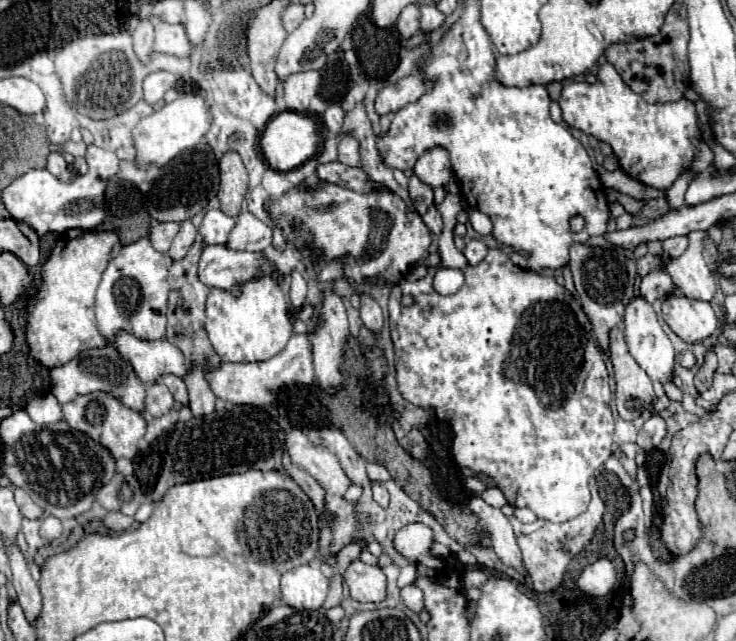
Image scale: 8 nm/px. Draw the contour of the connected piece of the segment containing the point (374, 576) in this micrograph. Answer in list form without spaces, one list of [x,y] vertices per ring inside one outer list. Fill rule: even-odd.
[[[353,561],[343,575],[349,585],[351,597],[361,603],[381,603],[387,599],[387,577],[381,567],[365,565],[363,561]]]

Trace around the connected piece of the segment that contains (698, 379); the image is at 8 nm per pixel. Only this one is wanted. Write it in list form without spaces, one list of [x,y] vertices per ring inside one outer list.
[[[709,353],[705,357],[705,365],[699,367],[699,371],[695,375],[695,387],[697,387],[699,393],[703,393],[703,391],[707,391],[711,387],[715,371],[717,371],[717,357],[715,357],[715,353]]]

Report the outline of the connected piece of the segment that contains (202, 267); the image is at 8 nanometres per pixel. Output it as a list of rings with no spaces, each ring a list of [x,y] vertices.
[[[207,245],[199,261],[199,279],[217,289],[241,295],[241,287],[265,265],[265,253],[233,251],[227,245]]]

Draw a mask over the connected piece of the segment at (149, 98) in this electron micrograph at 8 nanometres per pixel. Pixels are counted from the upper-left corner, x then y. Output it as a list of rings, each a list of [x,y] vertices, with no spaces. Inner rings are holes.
[[[155,71],[155,73],[151,73],[151,75],[147,75],[147,79],[145,79],[145,83],[143,83],[143,89],[145,89],[145,101],[149,103],[149,105],[153,105],[153,103],[159,103],[161,99],[163,99],[163,93],[167,91],[167,89],[171,89],[171,87],[175,87],[179,81],[177,81],[177,77],[173,75],[173,73],[169,73],[169,71]]]

